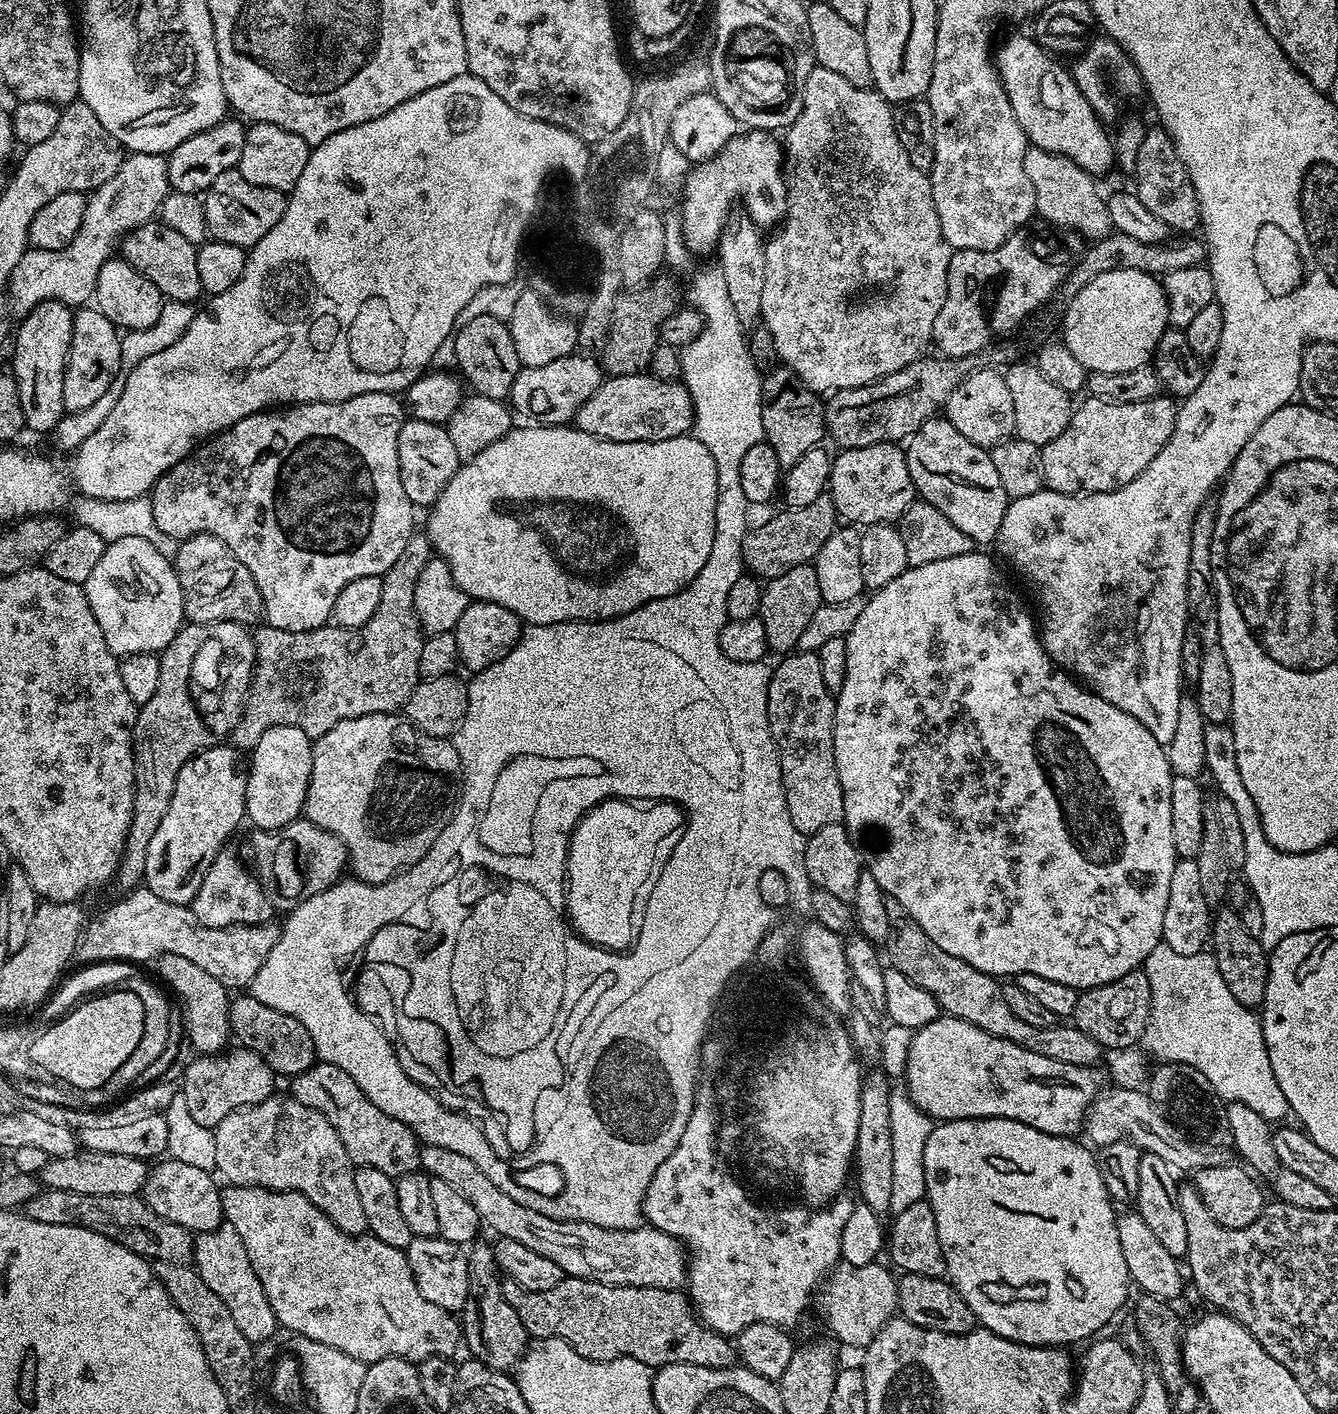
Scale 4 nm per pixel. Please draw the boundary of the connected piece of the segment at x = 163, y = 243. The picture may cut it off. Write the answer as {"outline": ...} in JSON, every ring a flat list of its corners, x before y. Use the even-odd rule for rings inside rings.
{"outline":[[149,222,132,229,124,235,118,245,119,255,134,270,138,270,154,286,158,286,160,295,191,304,202,296,202,282,198,278,197,245,190,243,178,230,170,230,163,222]]}

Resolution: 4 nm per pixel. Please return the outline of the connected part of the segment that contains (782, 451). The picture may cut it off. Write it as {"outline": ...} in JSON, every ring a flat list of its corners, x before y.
{"outline":[[777,366,767,373,763,377,760,393,764,399,762,406,764,440,774,450,774,454,778,454,781,469,787,470,794,466,794,462,798,462,798,458,802,458,802,454,806,454,806,450,817,447,823,441,820,439,825,439,825,401,787,366]]}

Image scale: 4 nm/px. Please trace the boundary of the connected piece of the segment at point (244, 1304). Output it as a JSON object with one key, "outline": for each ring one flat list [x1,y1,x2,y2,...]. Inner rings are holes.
{"outline":[[226,1222,212,1231,197,1233,193,1239,193,1265,206,1286,217,1294,232,1315,238,1330,253,1344,267,1343,278,1330,276,1315,269,1299,262,1290,262,1284,254,1274,246,1246,238,1232]]}

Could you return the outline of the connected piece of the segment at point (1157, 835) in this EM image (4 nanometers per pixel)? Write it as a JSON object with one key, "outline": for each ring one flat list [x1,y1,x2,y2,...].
{"outline":[[973,550,966,554,958,554,958,558,942,558,942,562,926,562,926,566,907,568,902,574,898,574,898,578,894,578,894,582,886,582,886,586,875,589,865,599,862,614,858,614,858,622,854,622,846,637,846,678,842,682,842,690,835,697,838,715,834,722,834,758,844,795,842,823,860,849,867,872,874,878,874,882,878,882,878,886,882,886,884,895,902,902,906,914,910,914,910,918,914,918,914,922,918,922,918,926,926,930,930,942,934,942,934,946,938,946,946,954,954,954,954,958,970,962,974,970,982,970,987,976,997,978,1014,978,1018,974,1039,974,1042,978,1050,978,1050,982,1062,982,1062,986,1070,986,1077,990,1113,984,1126,974,1137,971,1150,954,1150,950,1154,950,1154,946,1161,944,1164,938,1162,914,1166,914,1166,898,1170,898,1170,878,1174,878,1174,866,1178,859,1170,827,1170,786,1174,773,1168,765,1165,745,1158,743,1154,734,1150,734,1150,730,1142,726,1142,722,1130,718,1130,714,1118,710,1118,706,1110,706,1110,702,1106,702,1087,687,1081,686,1069,673,1052,663,1048,651,1044,649,1044,643,1040,641,1038,624,1033,613,1032,616,1028,613,1027,606,1020,601,1020,596,1012,589,1011,582,1004,580,999,566,984,552,987,551]]}

